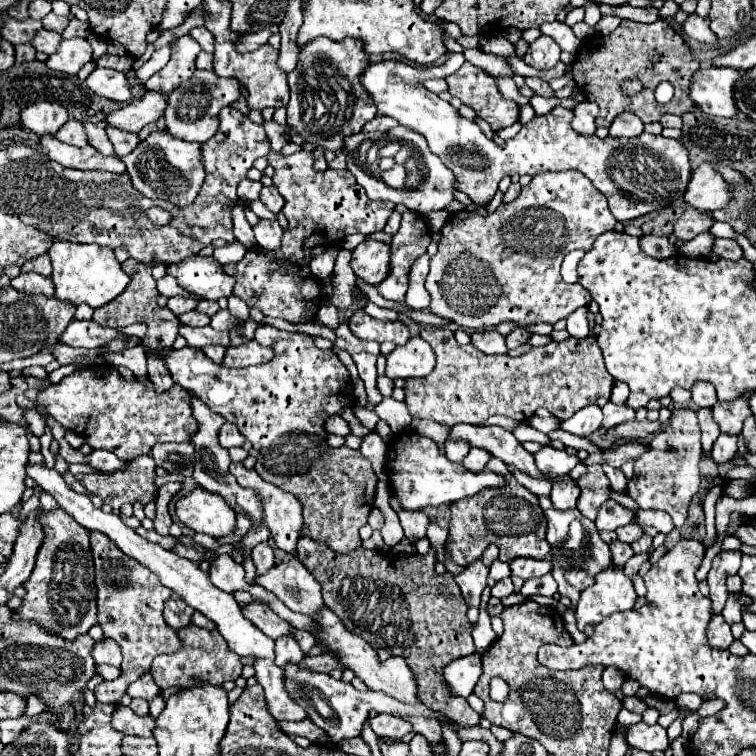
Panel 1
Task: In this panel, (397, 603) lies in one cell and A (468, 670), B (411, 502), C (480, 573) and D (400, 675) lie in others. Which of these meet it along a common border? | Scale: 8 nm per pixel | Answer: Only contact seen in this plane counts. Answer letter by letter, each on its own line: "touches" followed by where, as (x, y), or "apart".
A: touches (445, 678)
B: apart
C: touches (461, 591)
D: touches (349, 630)

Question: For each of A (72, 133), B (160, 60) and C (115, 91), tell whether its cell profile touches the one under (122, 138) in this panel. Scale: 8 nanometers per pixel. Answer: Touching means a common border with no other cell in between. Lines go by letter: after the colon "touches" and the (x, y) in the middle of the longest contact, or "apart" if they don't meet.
A: apart
B: apart
C: apart

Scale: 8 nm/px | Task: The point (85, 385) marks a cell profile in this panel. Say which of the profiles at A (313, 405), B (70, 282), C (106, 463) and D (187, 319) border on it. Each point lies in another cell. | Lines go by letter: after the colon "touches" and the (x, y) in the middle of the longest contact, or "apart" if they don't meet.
A: touches (181, 386)
B: apart
C: touches (110, 451)
D: apart

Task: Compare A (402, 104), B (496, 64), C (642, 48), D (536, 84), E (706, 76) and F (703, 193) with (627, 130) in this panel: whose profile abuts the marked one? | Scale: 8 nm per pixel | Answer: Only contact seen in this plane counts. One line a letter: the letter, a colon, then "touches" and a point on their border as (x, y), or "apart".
A: touches (626, 137)
B: apart
C: touches (627, 112)
D: apart
E: apart
F: apart

